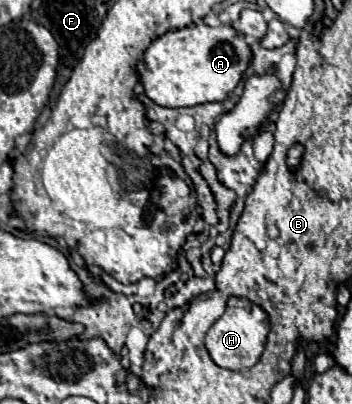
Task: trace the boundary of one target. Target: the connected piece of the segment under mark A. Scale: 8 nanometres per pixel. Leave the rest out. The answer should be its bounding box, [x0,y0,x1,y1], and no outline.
[136,24,252,108]

